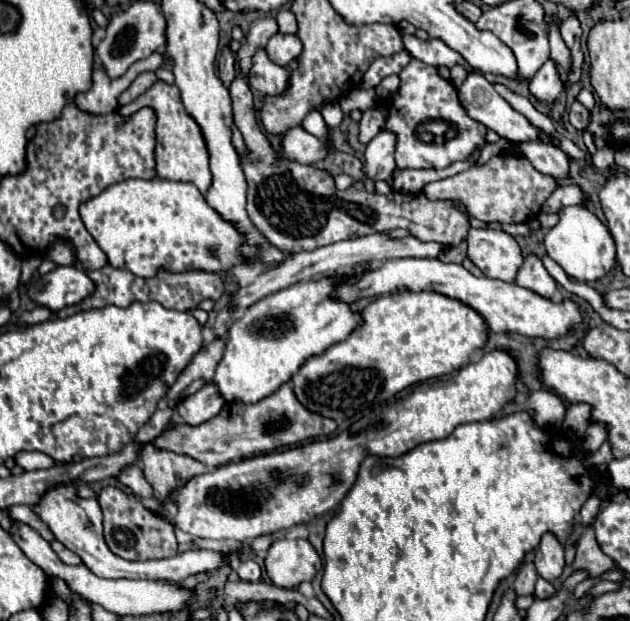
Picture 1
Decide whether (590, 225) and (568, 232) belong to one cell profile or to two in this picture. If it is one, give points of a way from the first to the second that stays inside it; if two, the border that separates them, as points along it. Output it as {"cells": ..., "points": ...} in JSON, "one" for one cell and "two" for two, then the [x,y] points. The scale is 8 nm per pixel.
{"cells":"one","points":[[579,227]]}

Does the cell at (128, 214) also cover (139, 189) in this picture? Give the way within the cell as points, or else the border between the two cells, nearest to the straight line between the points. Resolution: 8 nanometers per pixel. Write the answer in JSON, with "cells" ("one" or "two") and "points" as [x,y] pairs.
{"cells":"one","points":[[132,215]]}

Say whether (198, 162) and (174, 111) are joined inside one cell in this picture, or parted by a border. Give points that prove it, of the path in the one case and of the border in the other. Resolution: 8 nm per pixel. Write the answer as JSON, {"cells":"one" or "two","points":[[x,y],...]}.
{"cells":"one","points":[[184,136]]}

